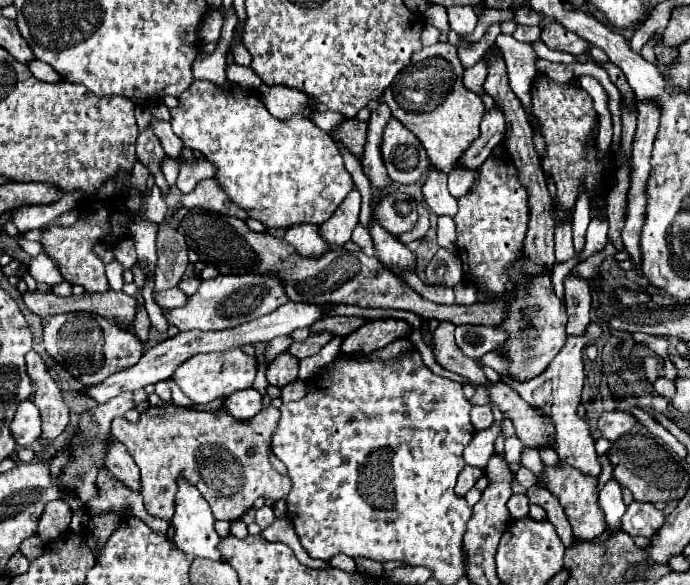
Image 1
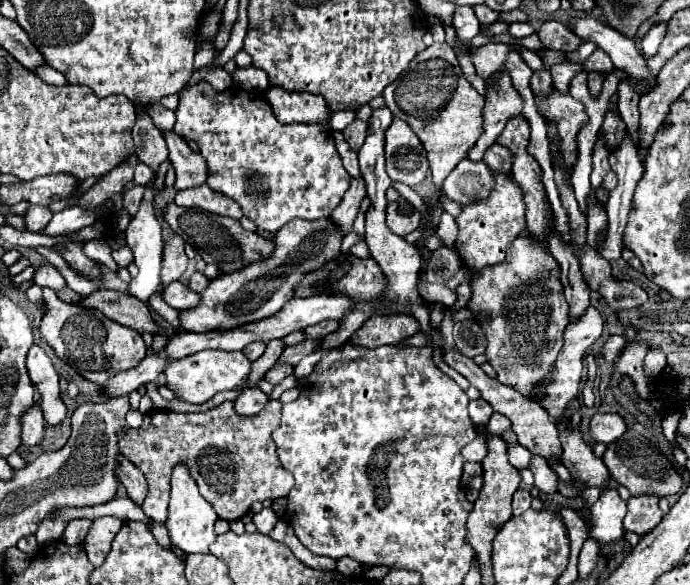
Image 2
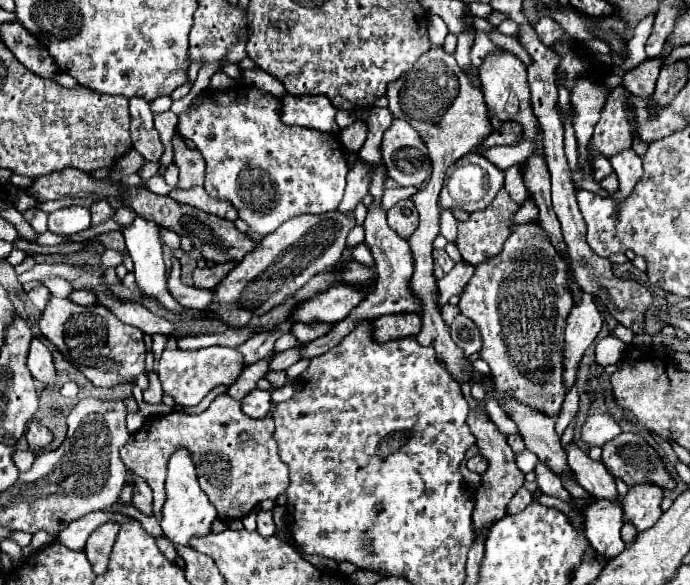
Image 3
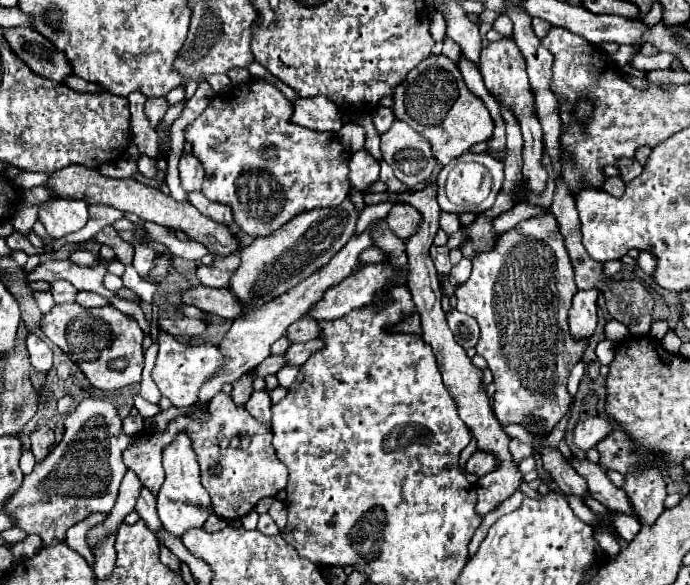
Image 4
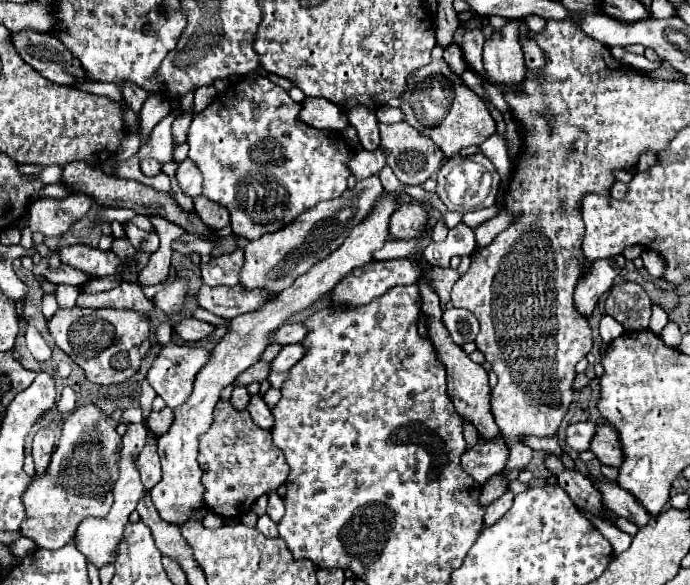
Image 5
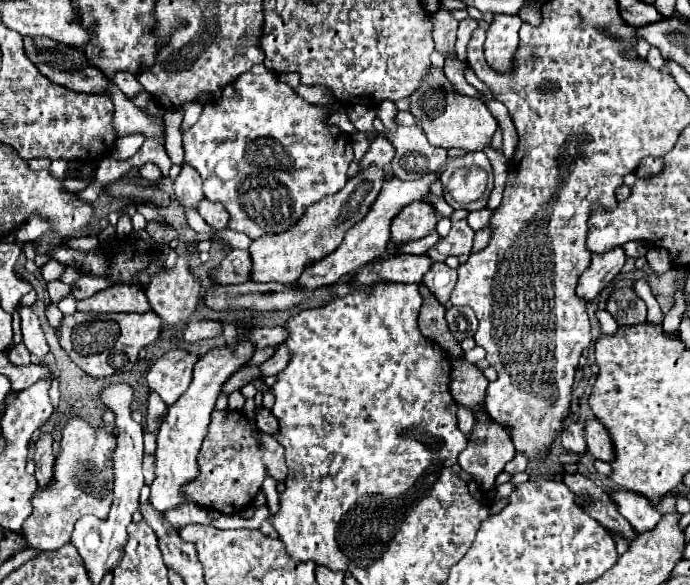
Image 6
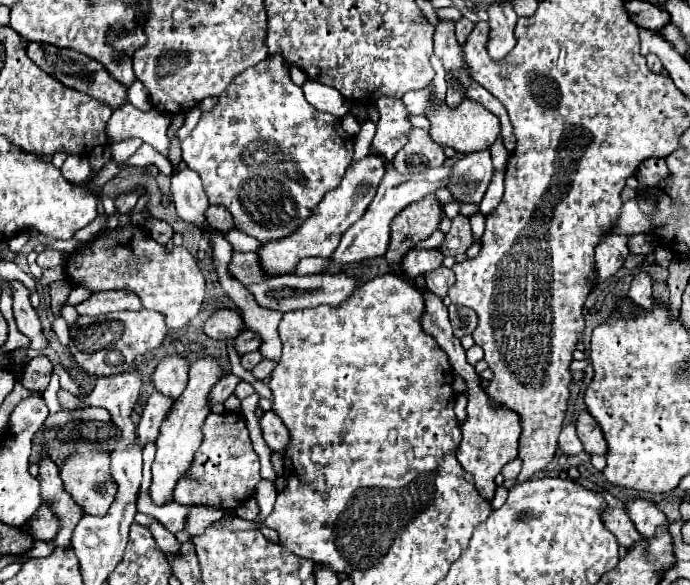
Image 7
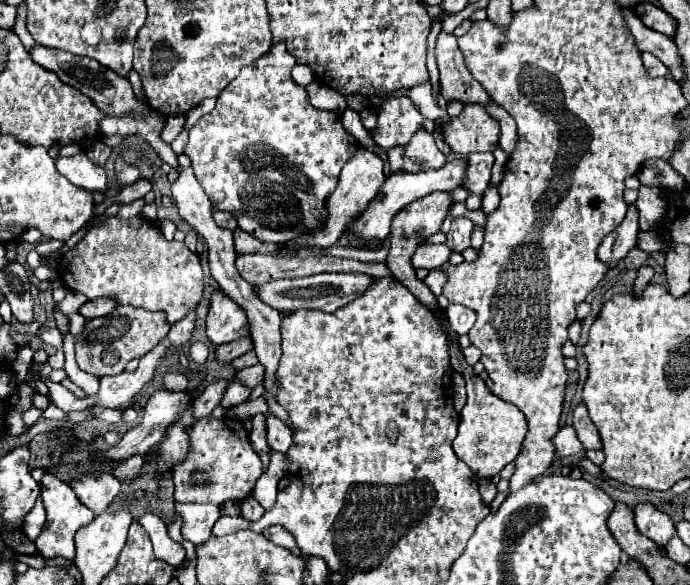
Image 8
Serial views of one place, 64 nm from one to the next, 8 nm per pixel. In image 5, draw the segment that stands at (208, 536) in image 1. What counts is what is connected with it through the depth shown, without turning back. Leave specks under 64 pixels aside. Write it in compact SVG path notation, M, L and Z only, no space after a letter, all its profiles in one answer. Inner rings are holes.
M392 200L376 202L374 204L374 212L368 214L358 226L352 228L350 236L344 240L344 244L336 252L332 252L328 258L320 260L320 264L314 264L310 268L310 272L300 276L296 280L296 284L292 284L290 288L280 292L274 300L264 304L264 308L258 308L256 312L240 314L240 316L236 316L230 322L230 330L226 332L226 336L212 350L212 360L198 372L192 396L188 398L188 402L184 402L182 406L174 408L176 418L174 418L170 430L164 436L158 438L158 454L160 454L162 474L164 476L162 476L162 482L152 488L150 496L152 496L152 502L154 502L156 510L158 510L158 514L164 516L164 520L168 524L174 524L174 526L182 528L198 510L206 508L206 504L204 504L204 486L200 482L202 470L200 470L200 466L196 462L198 438L212 424L212 410L214 410L214 406L218 402L218 396L220 396L222 388L232 384L240 372L244 372L246 368L250 368L252 364L256 364L260 360L264 348L268 344L272 344L272 334L284 322L288 322L292 316L296 316L302 310L306 310L308 306L312 306L318 298L322 298L326 292L330 292L352 270L356 270L362 264L368 264L372 260L372 252L382 248L384 242L388 240L388 222L390 222L392 212L398 206L400 204L392 202Z

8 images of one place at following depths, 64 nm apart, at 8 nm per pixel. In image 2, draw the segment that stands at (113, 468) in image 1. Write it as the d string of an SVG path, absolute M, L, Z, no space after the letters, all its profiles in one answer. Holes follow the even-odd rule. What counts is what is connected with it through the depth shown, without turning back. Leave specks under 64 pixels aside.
M118 454L118 468L116 468L116 478L120 480L120 484L126 488L128 496L136 502L136 504L142 504L144 498L146 498L146 480L144 480L144 474L132 464L128 462L126 456Z

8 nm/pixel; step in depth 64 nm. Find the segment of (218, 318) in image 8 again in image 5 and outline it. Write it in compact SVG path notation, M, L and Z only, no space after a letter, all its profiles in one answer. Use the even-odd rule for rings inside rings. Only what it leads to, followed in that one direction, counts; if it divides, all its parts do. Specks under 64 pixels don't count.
M189 317L180 320L180 322L174 322L174 324L172 324L172 330L174 330L182 340L186 340L186 342L198 342L198 340L210 336L212 330L214 330L214 326L194 317Z

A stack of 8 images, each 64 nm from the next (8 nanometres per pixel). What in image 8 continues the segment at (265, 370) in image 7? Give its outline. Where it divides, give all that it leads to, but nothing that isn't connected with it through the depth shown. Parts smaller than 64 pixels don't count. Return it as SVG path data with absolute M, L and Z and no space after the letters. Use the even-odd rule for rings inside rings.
M256 364L256 366L252 366L252 368L238 370L236 376L238 376L238 380L244 382L248 388L254 388L254 386L262 384L262 380L264 380L264 366L262 366L262 364Z

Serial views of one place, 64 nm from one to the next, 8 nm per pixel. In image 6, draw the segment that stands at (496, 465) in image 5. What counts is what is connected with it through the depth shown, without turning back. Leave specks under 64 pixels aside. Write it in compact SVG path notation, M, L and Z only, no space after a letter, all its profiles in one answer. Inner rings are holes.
M486 412L476 414L474 432L468 440L466 450L458 456L462 470L474 476L482 492L488 492L494 488L496 476L512 458L514 446L508 430L496 424Z

